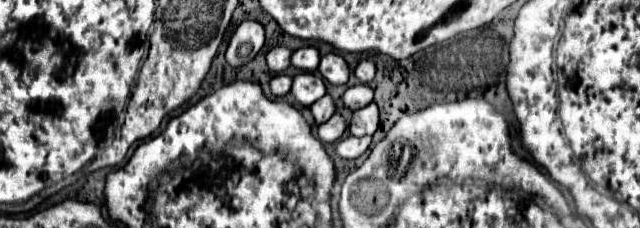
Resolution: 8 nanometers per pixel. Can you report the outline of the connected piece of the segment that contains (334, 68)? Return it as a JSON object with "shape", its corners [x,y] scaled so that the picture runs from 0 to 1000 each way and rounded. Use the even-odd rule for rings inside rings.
{"shape":[[[513,232],[500,259],[497,311],[506,346],[513,346],[519,373],[538,373],[544,355],[547,303],[541,285],[541,268],[528,241],[528,232]]]}

